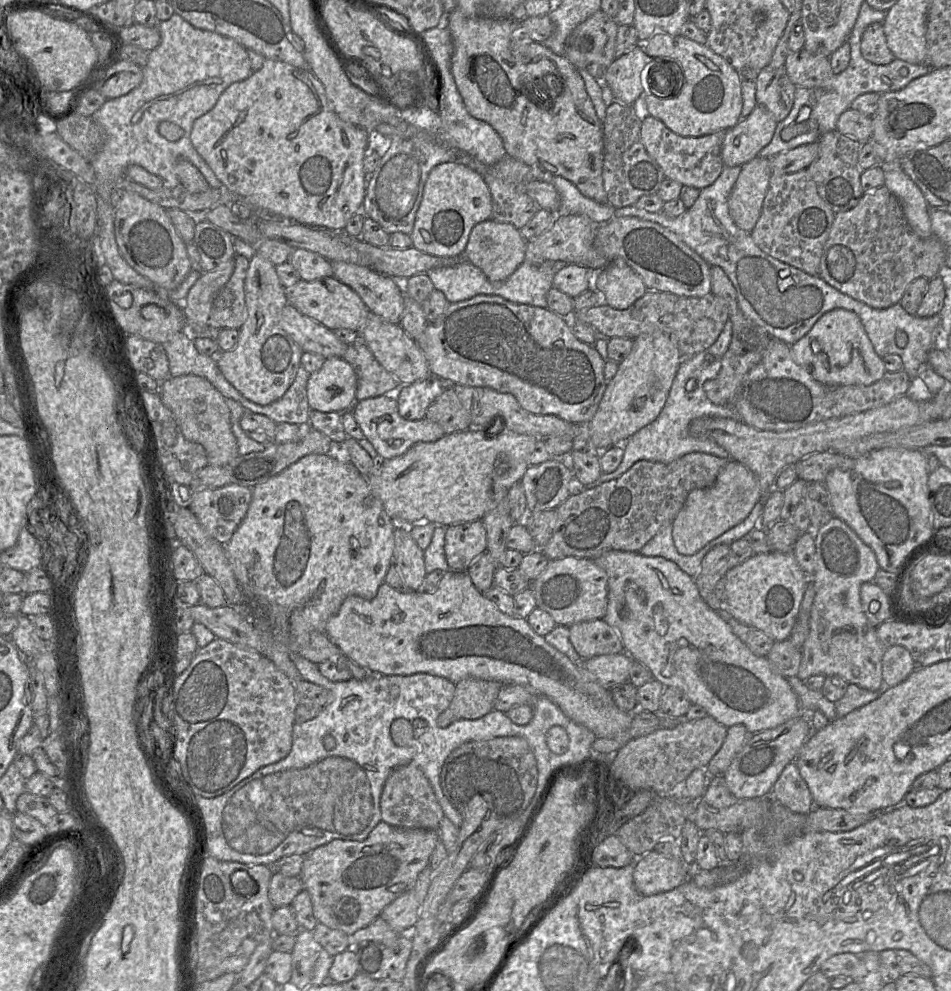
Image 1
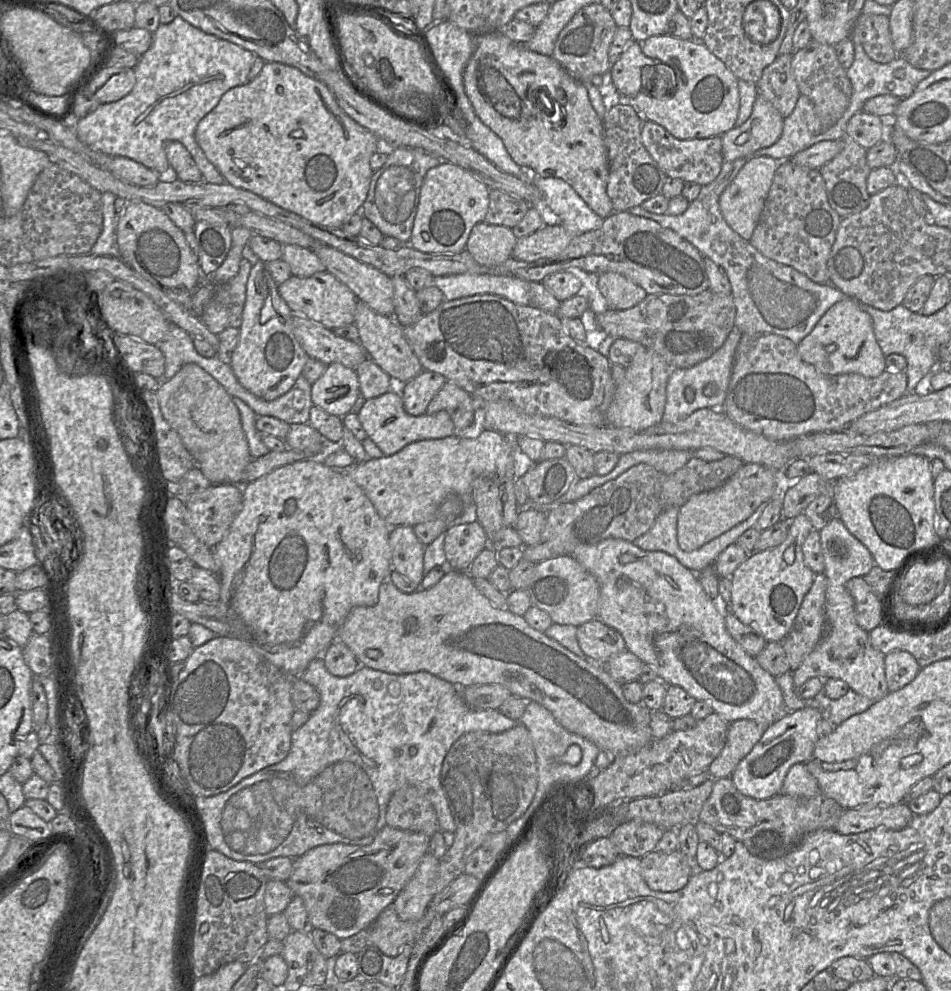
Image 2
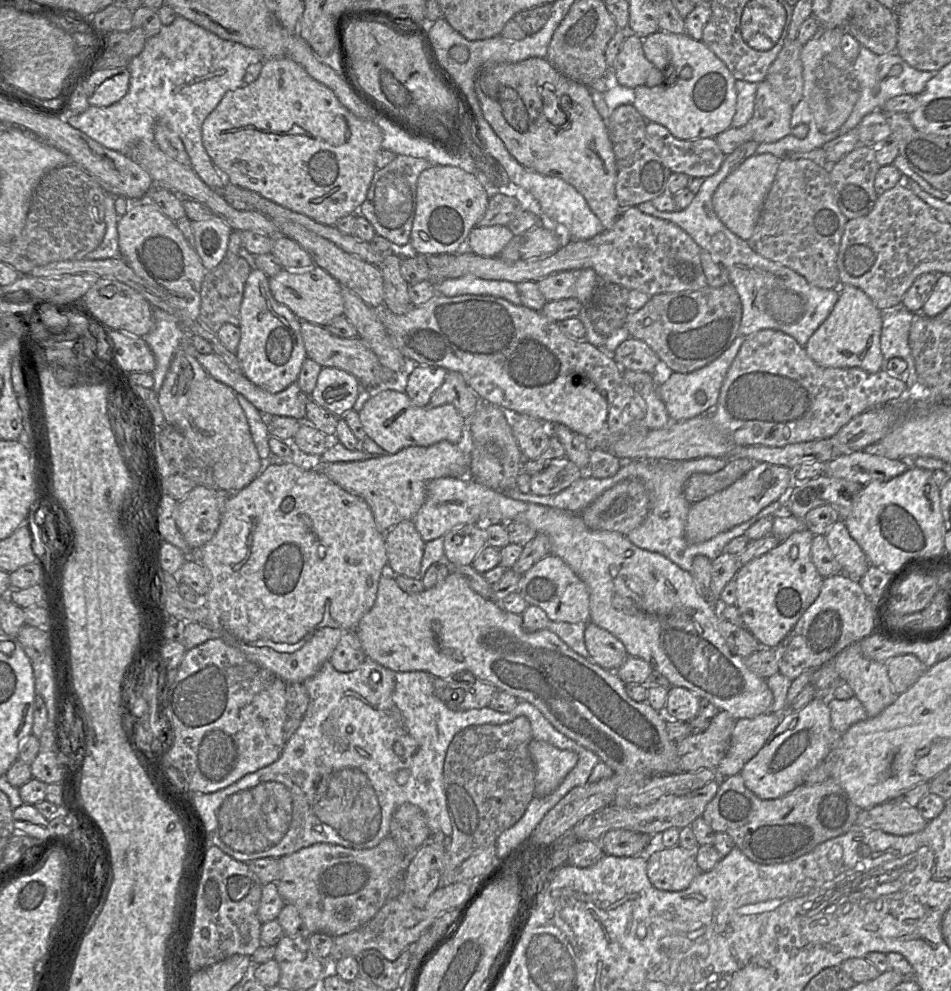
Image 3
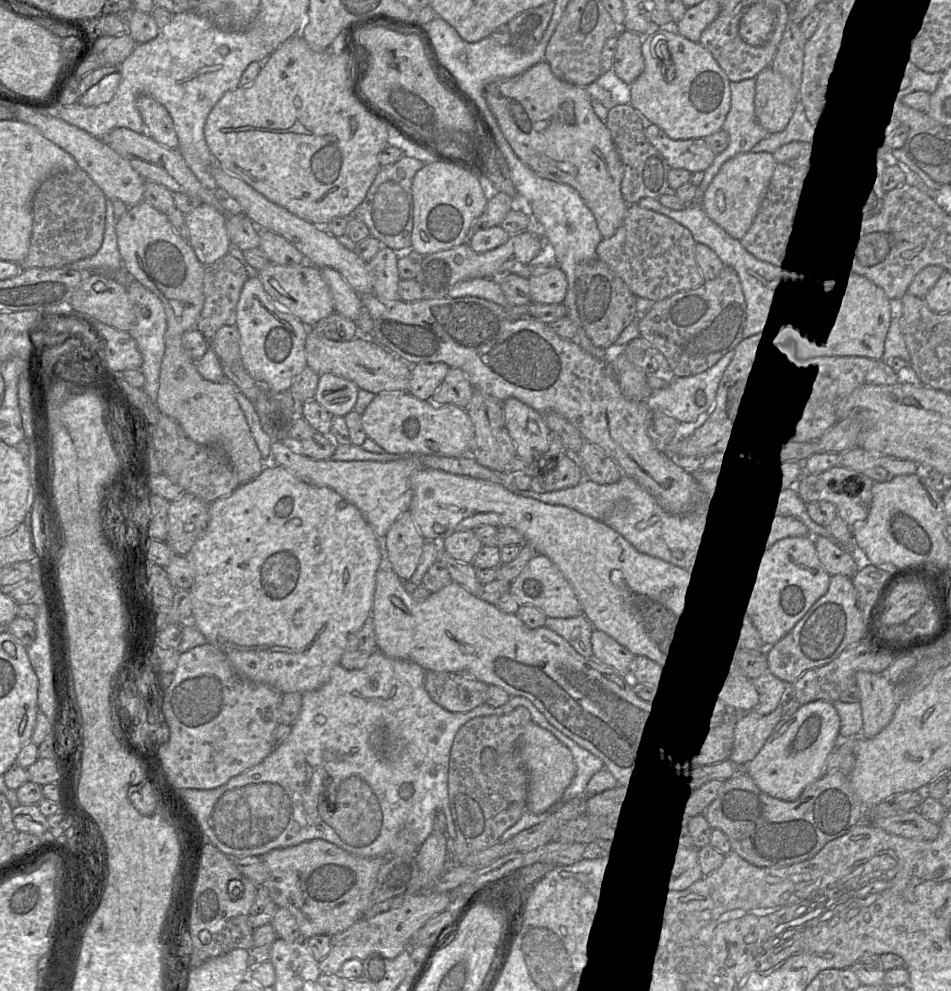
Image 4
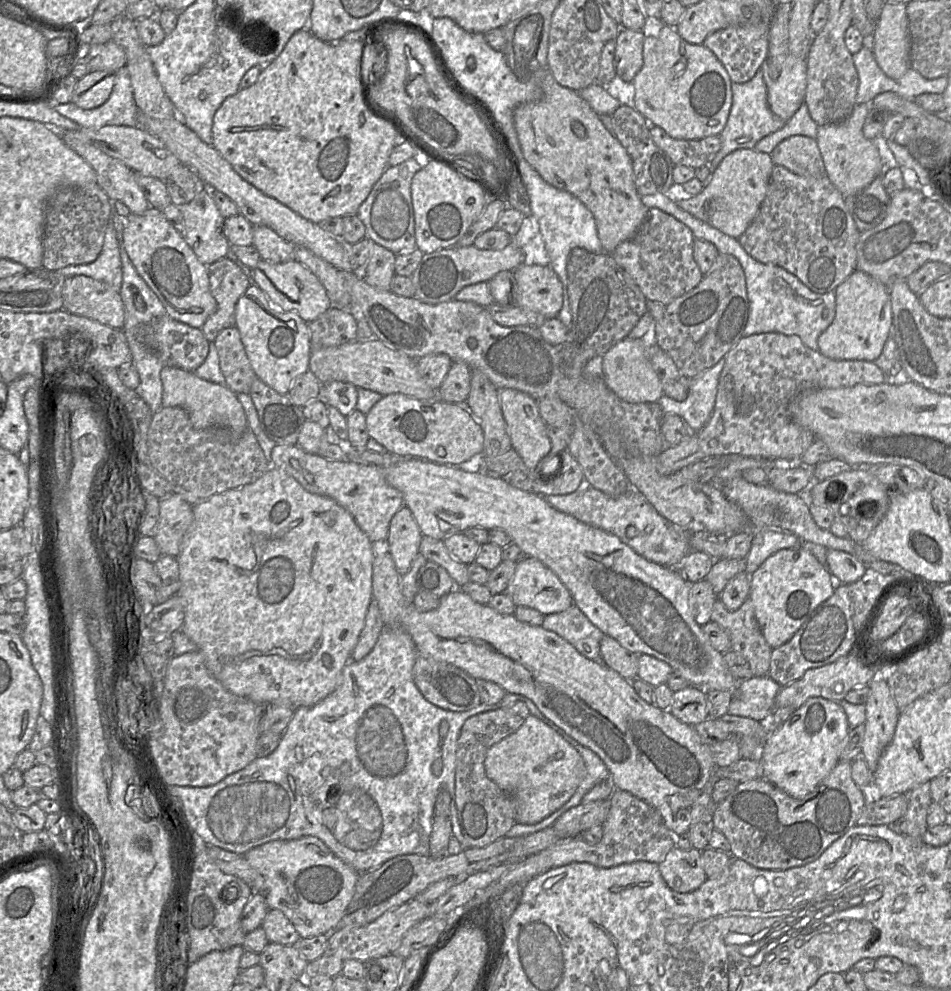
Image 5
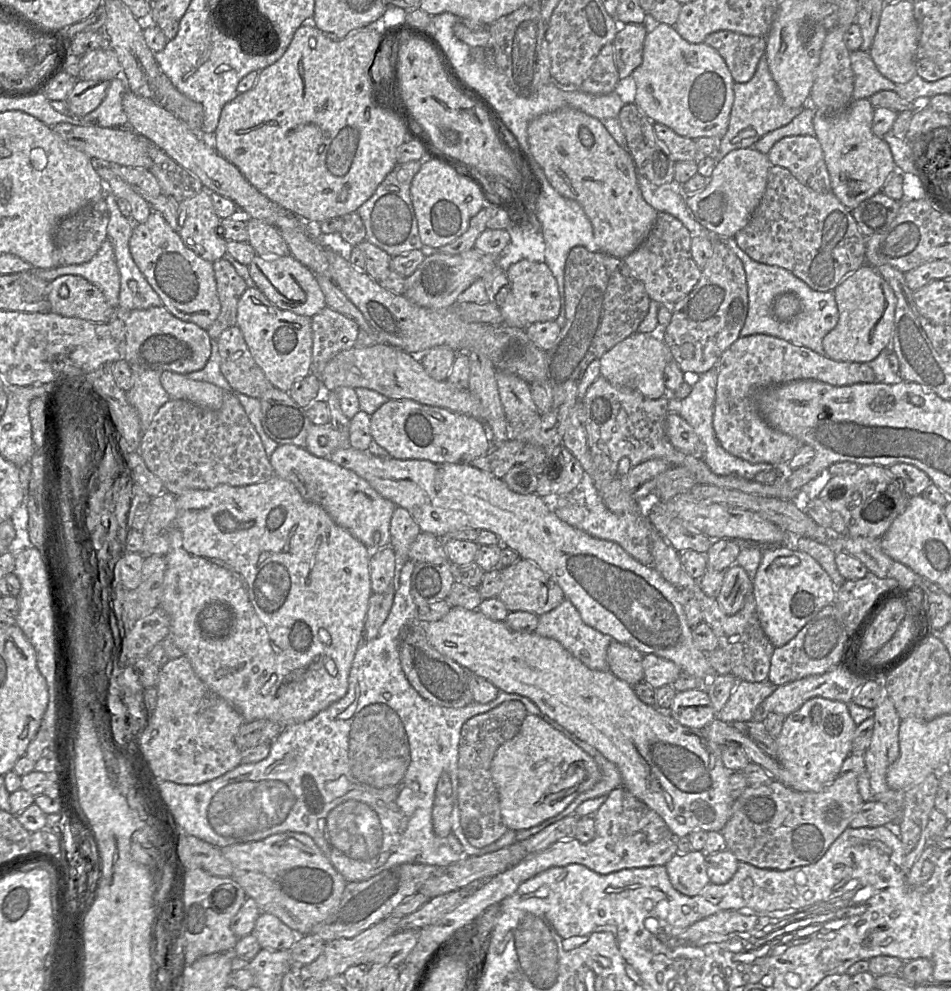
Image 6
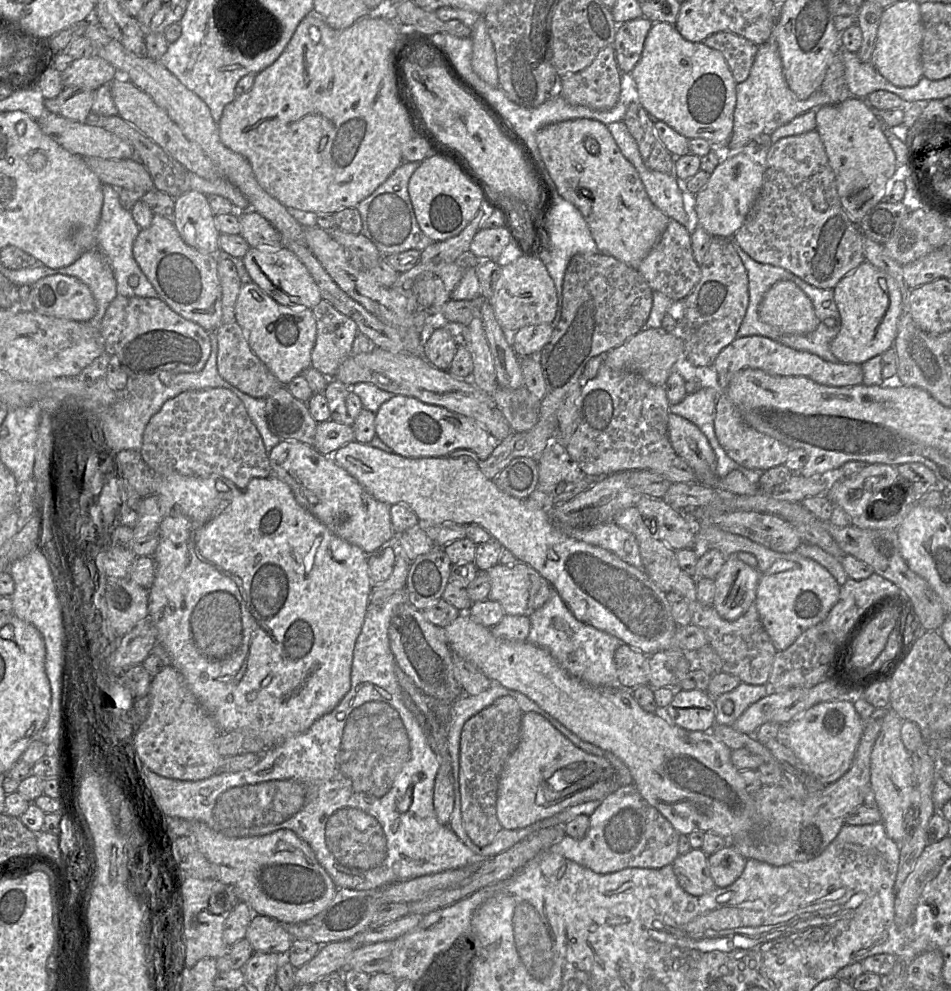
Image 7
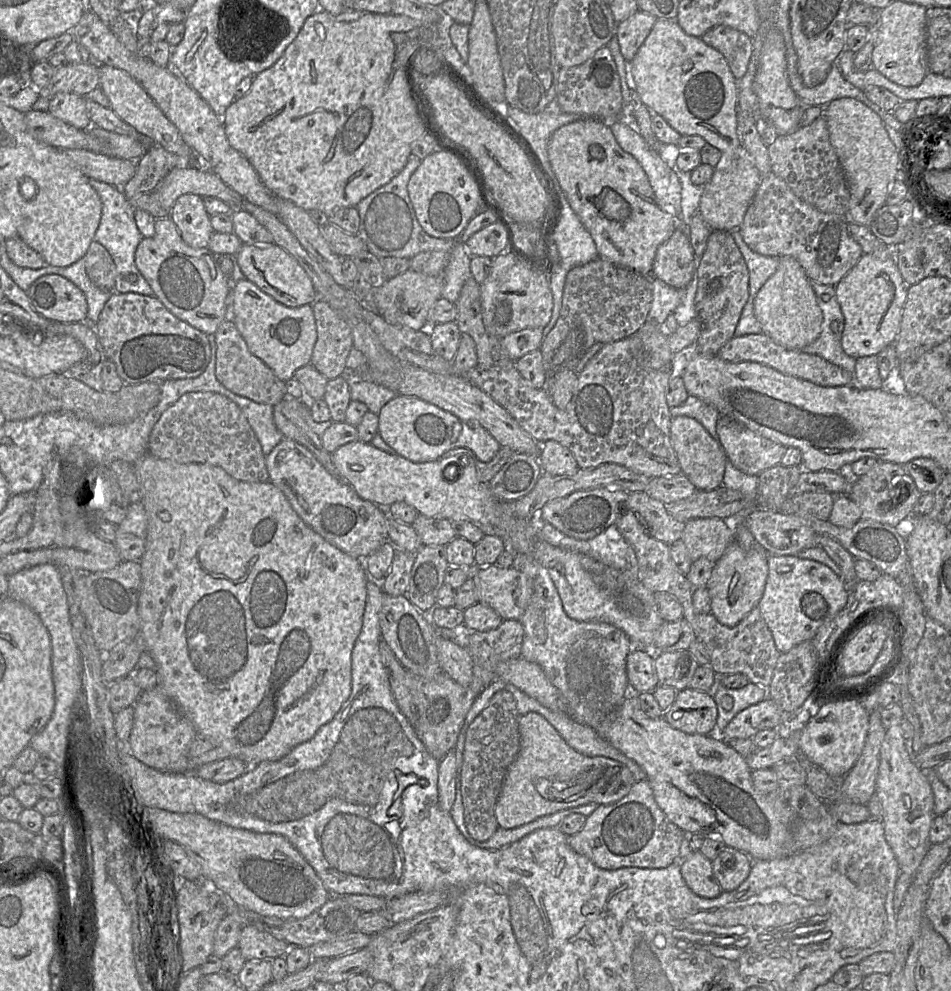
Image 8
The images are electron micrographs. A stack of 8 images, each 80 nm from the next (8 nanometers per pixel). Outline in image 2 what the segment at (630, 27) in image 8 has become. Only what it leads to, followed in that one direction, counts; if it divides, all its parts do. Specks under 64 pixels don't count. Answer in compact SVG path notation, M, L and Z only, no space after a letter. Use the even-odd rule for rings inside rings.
M632 40L610 68L614 86L627 97L635 97L643 89L641 72L643 68L652 71L661 63L658 59L647 57L642 51L642 44Z

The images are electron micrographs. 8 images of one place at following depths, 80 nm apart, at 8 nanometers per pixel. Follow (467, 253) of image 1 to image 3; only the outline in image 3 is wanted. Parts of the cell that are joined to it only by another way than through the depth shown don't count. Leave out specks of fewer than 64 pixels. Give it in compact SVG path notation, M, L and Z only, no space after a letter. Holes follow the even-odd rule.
M475 226L468 235L466 249L483 257L496 257L513 238L507 226Z

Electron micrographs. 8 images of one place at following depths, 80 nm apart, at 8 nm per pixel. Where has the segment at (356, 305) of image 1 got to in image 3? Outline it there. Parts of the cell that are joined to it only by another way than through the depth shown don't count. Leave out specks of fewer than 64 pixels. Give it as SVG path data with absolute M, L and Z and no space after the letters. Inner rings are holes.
M322 268L308 270L284 270L269 278L269 287L276 301L285 305L300 321L326 326L339 316L344 316L342 286Z

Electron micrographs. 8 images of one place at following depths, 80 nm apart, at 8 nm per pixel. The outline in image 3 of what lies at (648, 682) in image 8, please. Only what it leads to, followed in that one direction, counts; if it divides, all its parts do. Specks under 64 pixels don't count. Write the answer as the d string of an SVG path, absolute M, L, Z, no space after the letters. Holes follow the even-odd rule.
M592 622L586 625L584 640L589 658L607 670L616 671L629 656L618 638Z

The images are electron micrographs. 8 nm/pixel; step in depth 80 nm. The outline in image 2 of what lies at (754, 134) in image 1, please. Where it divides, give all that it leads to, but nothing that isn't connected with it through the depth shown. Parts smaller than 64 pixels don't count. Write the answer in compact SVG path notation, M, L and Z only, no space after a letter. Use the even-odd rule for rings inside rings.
M758 95L750 117L722 137L725 161L750 158L762 149L773 145L782 135L784 118L764 97Z

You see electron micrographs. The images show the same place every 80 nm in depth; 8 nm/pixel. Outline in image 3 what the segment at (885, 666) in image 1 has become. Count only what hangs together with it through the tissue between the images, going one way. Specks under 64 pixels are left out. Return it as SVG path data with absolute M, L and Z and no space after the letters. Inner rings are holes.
M912 654L891 657L885 665L892 688L897 695L910 688L925 671L925 666Z

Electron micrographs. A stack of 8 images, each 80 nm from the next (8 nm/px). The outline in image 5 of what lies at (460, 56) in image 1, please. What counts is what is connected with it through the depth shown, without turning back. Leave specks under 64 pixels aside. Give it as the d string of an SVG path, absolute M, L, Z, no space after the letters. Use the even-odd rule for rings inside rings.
M548 61L547 69L543 70L543 73L545 75L542 80L542 97L537 101L517 106L513 112L514 127L523 157L544 181L571 193L589 209L595 219L603 251L612 253L621 242L635 234L648 211L635 188L632 160L578 91L561 86L555 80L548 69Z

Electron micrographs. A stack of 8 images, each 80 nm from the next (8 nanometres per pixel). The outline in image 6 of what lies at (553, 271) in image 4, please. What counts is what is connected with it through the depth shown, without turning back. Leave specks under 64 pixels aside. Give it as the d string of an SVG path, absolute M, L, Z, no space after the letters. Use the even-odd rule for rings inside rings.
M526 259L512 264L506 270L510 290L499 307L506 326L525 329L535 322L555 321L559 315L560 297L555 277L545 262Z

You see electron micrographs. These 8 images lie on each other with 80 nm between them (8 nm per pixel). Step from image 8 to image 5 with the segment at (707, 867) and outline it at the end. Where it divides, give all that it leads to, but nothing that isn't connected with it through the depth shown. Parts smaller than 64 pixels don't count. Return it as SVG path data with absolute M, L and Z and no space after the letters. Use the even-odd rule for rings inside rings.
M671 849L658 864L662 878L668 887L679 893L698 889L707 879L702 866L701 851L694 849Z

